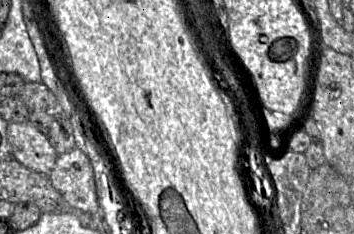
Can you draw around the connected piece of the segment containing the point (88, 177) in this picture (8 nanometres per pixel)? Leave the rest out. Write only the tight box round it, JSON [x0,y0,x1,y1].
[48,148,99,215]

